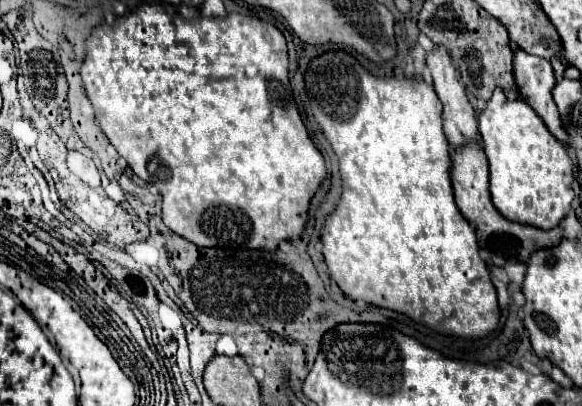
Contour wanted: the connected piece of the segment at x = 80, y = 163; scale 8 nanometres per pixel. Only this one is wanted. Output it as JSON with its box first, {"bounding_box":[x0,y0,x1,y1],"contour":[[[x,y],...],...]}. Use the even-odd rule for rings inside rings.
{"bounding_box":[67,151,99,187],"contour":[[[69,151],[67,155],[67,167],[71,173],[75,173],[81,181],[85,181],[89,187],[99,187],[99,171],[93,163],[91,157],[79,153],[79,151]]]}

